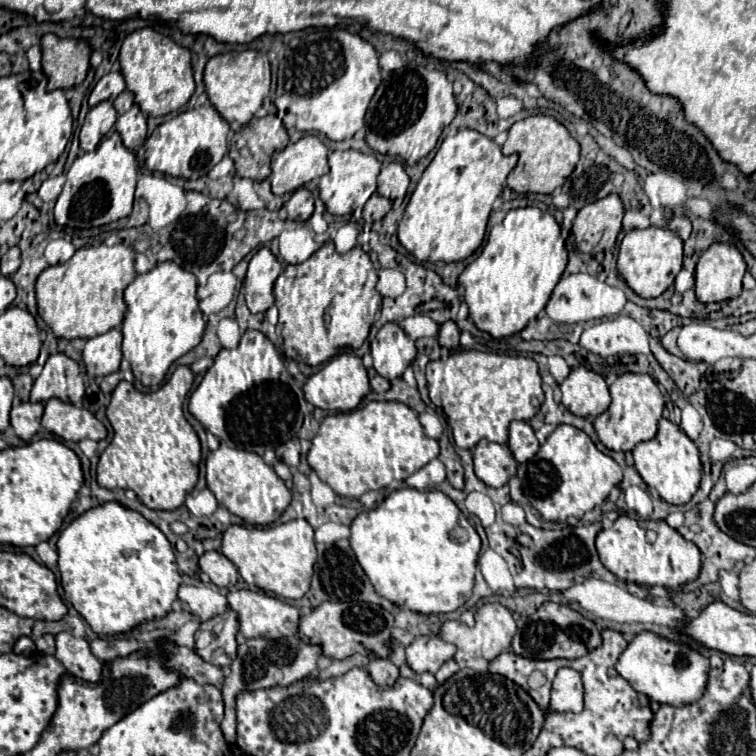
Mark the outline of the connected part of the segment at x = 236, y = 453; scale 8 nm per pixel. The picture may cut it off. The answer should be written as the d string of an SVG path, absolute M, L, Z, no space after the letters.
M220 444L216 452L212 452L206 460L206 482L218 504L228 508L228 512L240 516L244 522L252 526L268 526L274 524L282 512L290 504L290 490L276 476L274 468L268 466L258 454L236 450L226 444Z

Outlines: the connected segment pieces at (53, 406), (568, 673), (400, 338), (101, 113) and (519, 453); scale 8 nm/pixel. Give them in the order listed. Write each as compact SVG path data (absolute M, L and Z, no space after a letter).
M56 398L46 402L42 426L68 442L80 442L84 438L106 438L106 428L102 426L102 422L96 420L96 416L90 410L76 408L74 404L64 404Z
M562 668L552 684L550 712L582 712L582 696L584 686L580 684L580 674L572 672L572 668Z
M394 322L384 324L372 342L374 368L380 376L396 380L416 358L414 340Z
M104 102L98 104L94 108L90 108L90 112L84 118L84 124L80 128L80 148L84 152L92 152L98 142L102 140L102 136L114 126L118 114L112 108L112 102Z
M512 422L508 446L518 462L528 462L538 452L540 444L528 422Z

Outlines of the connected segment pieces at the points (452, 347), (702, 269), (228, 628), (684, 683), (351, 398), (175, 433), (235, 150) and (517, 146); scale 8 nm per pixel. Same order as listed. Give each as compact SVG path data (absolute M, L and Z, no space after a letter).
M452 320L450 322L444 322L440 326L440 332L438 332L438 344L440 346L448 348L450 352L460 352L458 338L460 338L460 330L458 330L458 326Z
M716 242L696 264L696 298L700 302L724 302L742 292L746 262L736 246Z
M228 610L226 618L222 622L222 630L214 636L214 640L204 648L198 650L202 660L216 664L216 666L228 666L236 658L236 612Z
M654 632L636 634L616 662L616 672L638 692L648 696L652 702L668 706L684 706L698 700L708 682L710 662L698 650L688 644L672 642L656 636Z
M352 354L334 356L332 360L328 360L324 364L324 368L320 372L310 376L304 384L306 400L310 404L314 404L316 408L332 410L332 412L350 412L350 410L354 410L368 392L370 392L370 382L368 382L368 374L366 374L366 368L362 364L362 358L352 356Z
M178 366L168 382L156 392L142 394L130 382L122 380L112 392L106 416L114 428L110 446L98 462L98 484L102 488L134 490L142 504L152 510L176 510L198 482L200 440L186 422L182 404L194 384L188 366Z
M264 116L234 134L230 158L236 164L236 176L264 180L270 174L272 154L288 144L288 134L276 116Z
M536 114L512 124L512 128L508 130L508 140L502 146L502 152L520 154L516 168L508 176L508 186L514 192L552 194L572 174L580 156L580 144L568 134L568 130L556 118Z

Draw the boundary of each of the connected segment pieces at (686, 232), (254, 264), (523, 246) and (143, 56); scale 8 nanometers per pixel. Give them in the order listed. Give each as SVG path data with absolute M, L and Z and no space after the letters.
M676 216L676 218L672 218L670 224L668 224L668 228L670 228L672 232L676 232L682 240L688 240L688 236L690 236L690 232L692 232L692 224L690 224L690 220L688 220L686 216Z
M260 248L252 256L244 278L244 296L252 314L266 312L270 306L274 306L272 286L280 276L280 272L282 264L268 248Z
M538 208L510 210L500 224L494 224L484 250L458 276L464 288L464 302L478 330L494 338L520 332L546 306L554 286L566 268L566 248L554 216Z
M142 28L126 36L120 48L120 72L126 80L126 88L134 94L134 102L146 116L166 116L184 106L194 94L194 78L190 66L190 52L174 44L168 36Z

